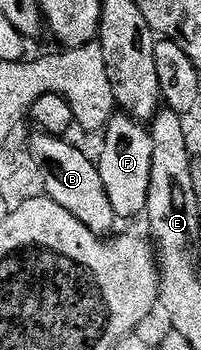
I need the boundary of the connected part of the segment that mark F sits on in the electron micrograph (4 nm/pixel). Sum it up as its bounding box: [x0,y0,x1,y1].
[96,113,152,220]

